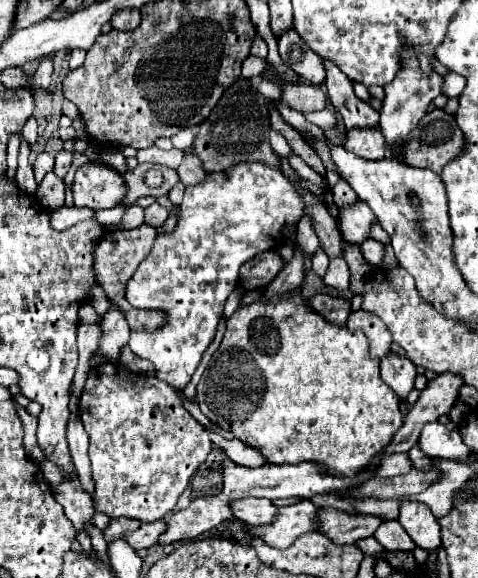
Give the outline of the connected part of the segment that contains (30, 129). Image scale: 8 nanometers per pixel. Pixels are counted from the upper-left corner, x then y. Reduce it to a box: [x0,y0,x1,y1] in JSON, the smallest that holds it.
[21,117,39,143]

